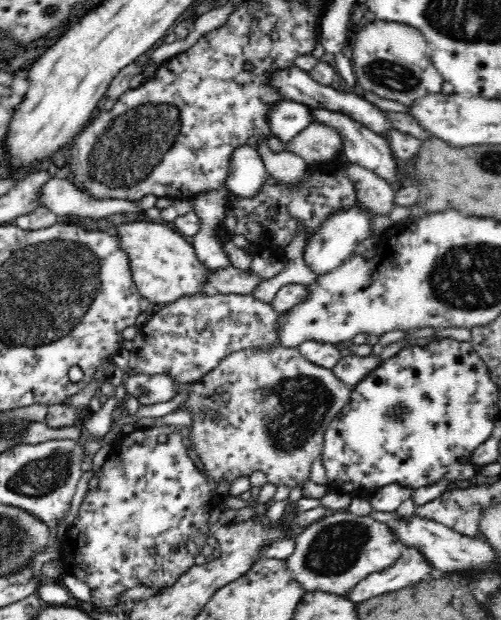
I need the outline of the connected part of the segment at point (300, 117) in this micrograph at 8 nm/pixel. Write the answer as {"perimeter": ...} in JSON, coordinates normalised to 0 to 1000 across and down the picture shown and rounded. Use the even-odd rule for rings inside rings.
{"perimeter":[[[577,161],[555,166],[537,179],[537,203],[541,215],[567,231],[595,218],[613,202],[625,197],[623,176],[611,169]]]}

